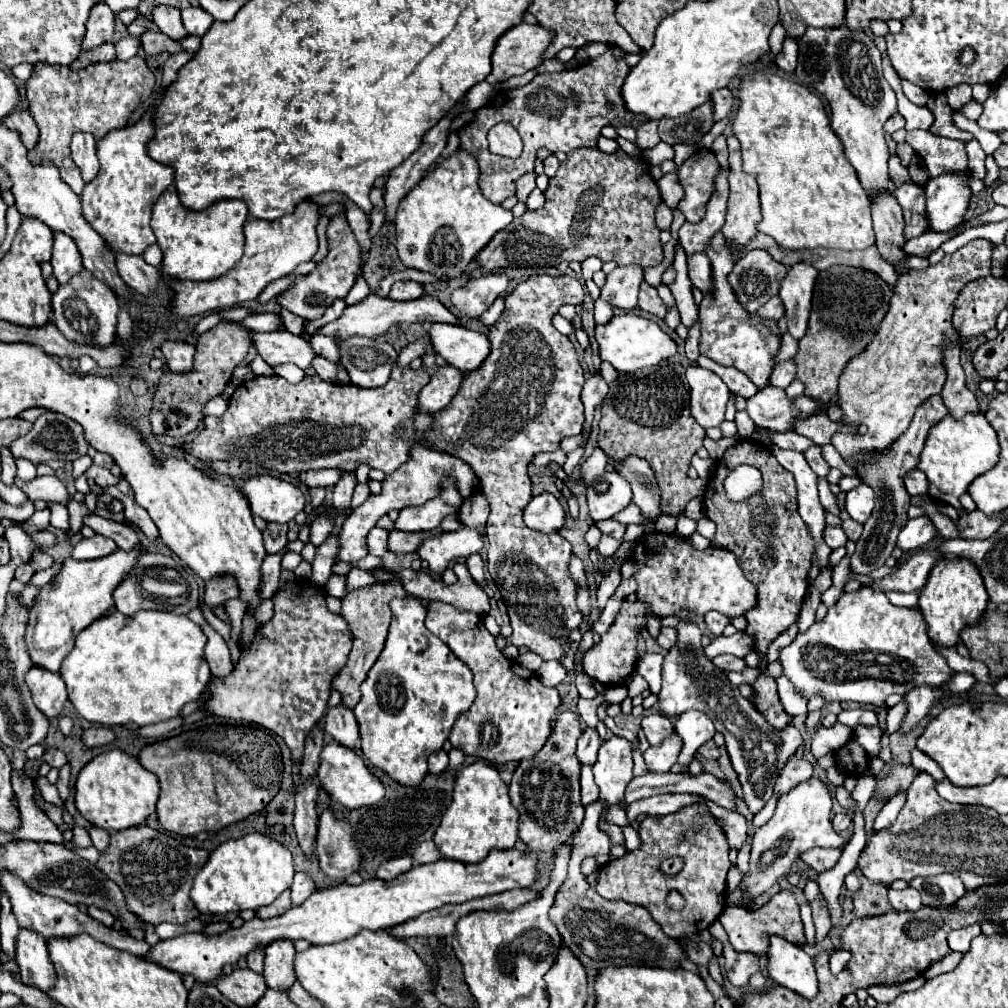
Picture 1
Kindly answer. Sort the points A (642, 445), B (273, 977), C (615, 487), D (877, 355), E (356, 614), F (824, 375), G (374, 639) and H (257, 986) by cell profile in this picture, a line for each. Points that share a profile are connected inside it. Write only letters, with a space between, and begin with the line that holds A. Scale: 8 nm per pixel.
A
B
C
D
E G
F
H

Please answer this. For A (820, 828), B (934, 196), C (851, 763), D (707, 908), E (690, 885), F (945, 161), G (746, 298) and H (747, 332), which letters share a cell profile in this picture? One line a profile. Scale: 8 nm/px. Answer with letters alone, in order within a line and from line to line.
A
B
C
D E
F
G
H

